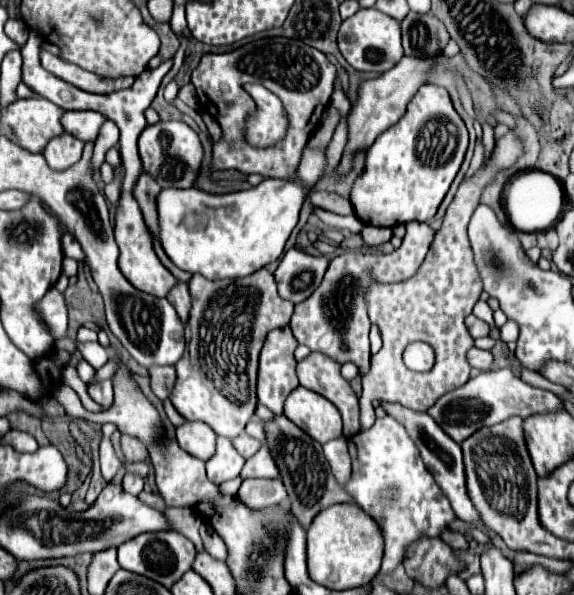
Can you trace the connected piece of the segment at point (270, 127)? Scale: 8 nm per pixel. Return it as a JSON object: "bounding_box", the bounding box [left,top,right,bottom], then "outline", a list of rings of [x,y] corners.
{"bounding_box":[243,85,285,145],"outline":[[[245,85],[243,87],[255,101],[257,111],[251,115],[251,121],[245,129],[245,135],[249,137],[251,145],[275,145],[285,135],[285,111],[279,101],[279,97],[271,91],[267,91],[263,85]]]}

